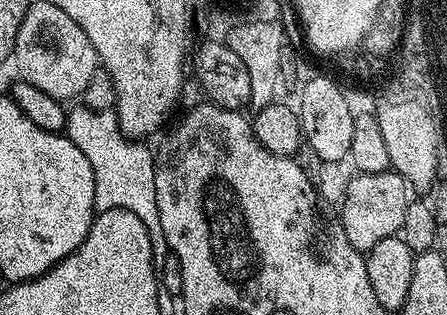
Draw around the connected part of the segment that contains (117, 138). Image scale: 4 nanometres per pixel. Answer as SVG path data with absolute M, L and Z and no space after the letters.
M82 106L73 107L67 113L67 126L65 134L73 142L73 146L77 146L77 150L81 150L81 154L88 159L89 166L92 167L93 182L95 183L95 211L96 213L105 210L113 210L120 208L121 210L129 210L133 214L137 214L137 218L141 218L141 222L145 222L147 233L149 234L149 242L151 243L151 259L156 265L163 266L167 256L169 260L169 249L165 242L165 234L161 230L161 218L157 214L157 190L155 189L155 157L152 149L146 148L146 143L136 142L134 139L124 136L119 120L115 117L114 111L94 112L91 109Z

